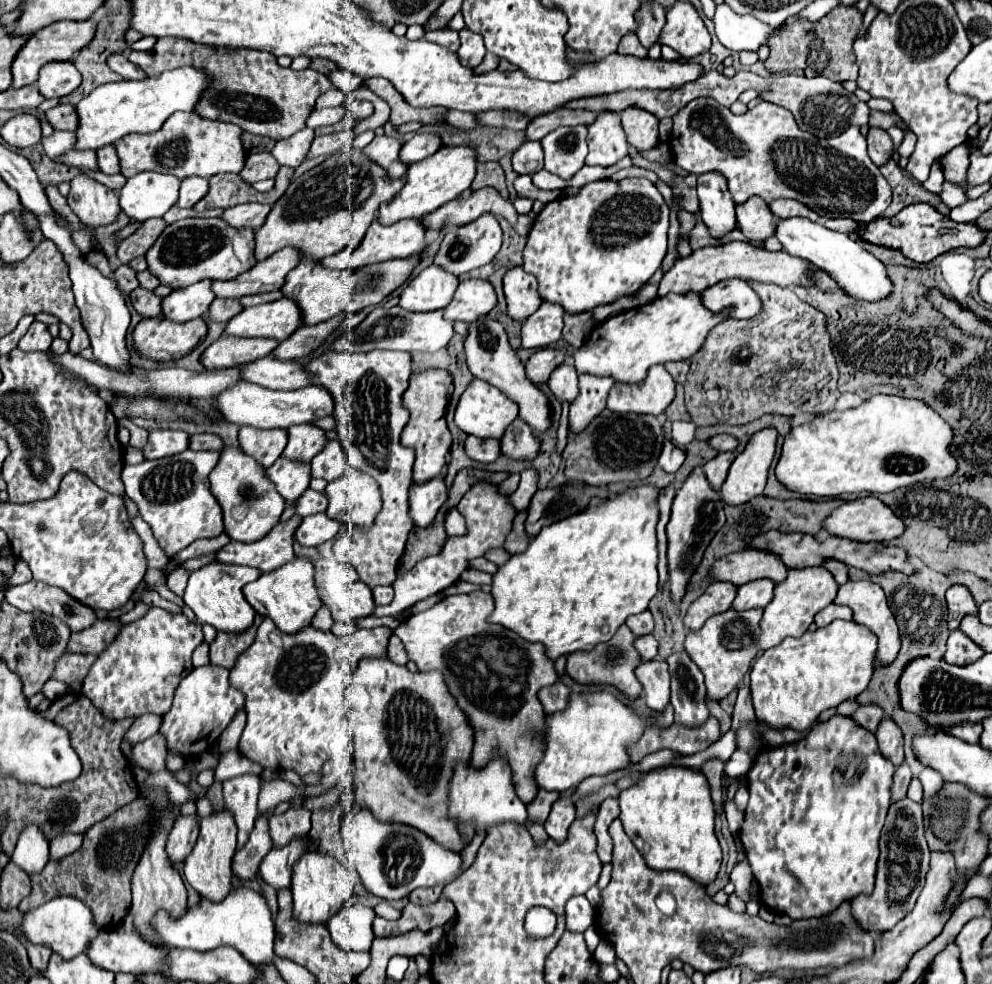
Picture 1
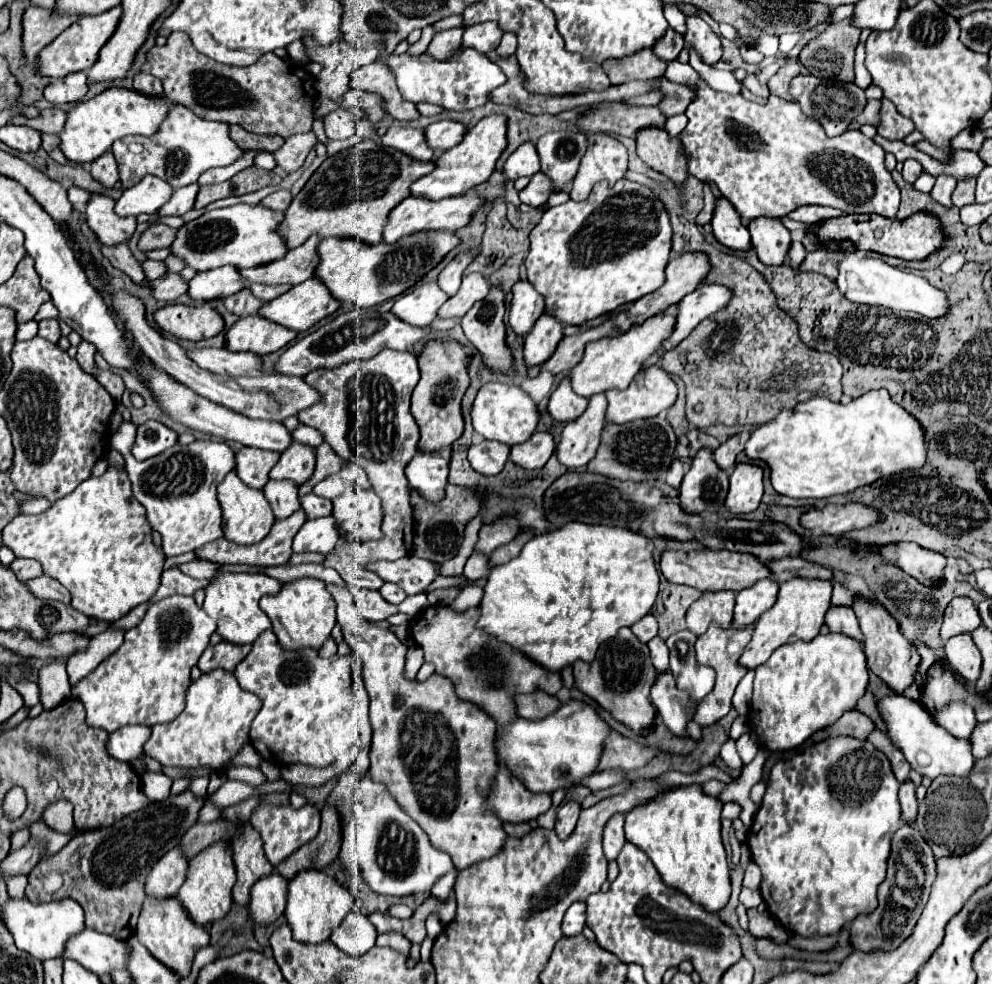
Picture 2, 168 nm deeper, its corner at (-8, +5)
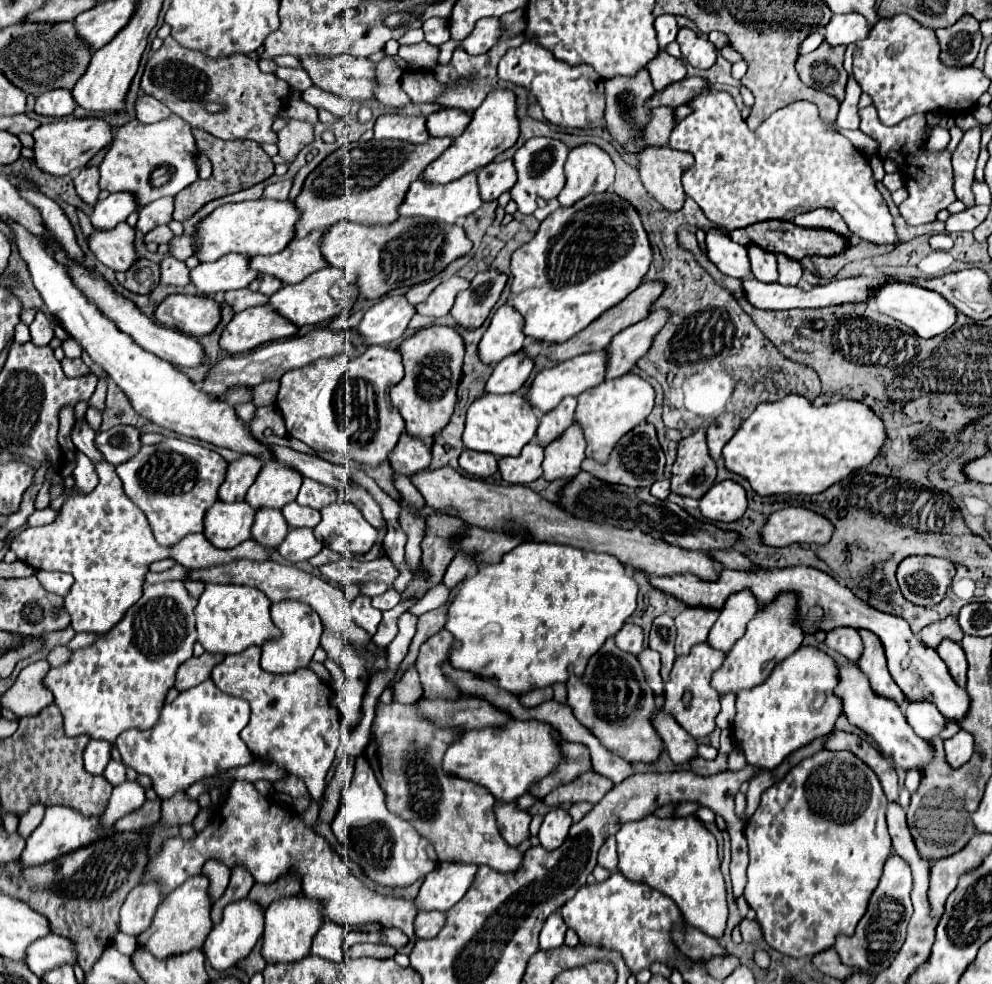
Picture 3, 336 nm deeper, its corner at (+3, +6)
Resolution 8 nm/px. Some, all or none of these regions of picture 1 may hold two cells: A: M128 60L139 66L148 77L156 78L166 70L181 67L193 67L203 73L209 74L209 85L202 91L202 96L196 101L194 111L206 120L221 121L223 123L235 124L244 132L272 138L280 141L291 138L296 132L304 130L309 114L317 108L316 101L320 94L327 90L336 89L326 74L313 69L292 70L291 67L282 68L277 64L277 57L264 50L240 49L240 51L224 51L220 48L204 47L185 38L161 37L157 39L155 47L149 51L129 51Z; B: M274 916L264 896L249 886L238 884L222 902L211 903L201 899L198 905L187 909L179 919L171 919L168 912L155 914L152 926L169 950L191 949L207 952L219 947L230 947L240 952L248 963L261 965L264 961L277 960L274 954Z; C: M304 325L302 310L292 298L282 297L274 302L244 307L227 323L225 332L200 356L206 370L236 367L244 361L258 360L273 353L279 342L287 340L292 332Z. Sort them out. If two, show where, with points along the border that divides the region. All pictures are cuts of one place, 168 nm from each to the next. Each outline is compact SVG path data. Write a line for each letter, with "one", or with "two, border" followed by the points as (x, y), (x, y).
A: one
B: one
C: two, border (223, 333), (243, 337), (273, 337), (278, 342)

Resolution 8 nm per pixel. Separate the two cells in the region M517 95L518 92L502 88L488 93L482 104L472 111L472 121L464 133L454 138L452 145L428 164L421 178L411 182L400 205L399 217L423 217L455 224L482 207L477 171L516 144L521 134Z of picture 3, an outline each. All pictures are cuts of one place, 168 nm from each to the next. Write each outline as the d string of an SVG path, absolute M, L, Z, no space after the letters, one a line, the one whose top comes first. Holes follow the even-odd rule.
M502 88L488 93L482 104L472 111L472 121L463 134L453 139L452 145L442 152L434 162L428 164L421 178L432 185L444 185L472 171L479 171L494 161L498 154L512 148L518 140L521 130L517 114L518 92Z
M477 171L468 172L464 177L444 185L432 185L424 182L423 178L412 181L405 200L399 208L399 217L423 217L440 220L448 224L463 221L469 214L482 207L479 193Z

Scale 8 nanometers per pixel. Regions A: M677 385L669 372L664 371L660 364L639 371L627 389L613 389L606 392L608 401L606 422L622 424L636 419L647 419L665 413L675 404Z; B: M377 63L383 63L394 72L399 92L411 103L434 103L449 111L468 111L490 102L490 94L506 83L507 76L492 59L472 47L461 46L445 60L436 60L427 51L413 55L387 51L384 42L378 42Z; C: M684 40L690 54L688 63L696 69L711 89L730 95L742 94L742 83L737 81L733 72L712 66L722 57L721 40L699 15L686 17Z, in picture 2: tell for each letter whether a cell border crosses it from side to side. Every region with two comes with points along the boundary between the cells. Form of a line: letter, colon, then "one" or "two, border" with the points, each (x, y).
A: one
B: one
C: two, border (688, 47), (691, 47), (705, 63), (711, 66)

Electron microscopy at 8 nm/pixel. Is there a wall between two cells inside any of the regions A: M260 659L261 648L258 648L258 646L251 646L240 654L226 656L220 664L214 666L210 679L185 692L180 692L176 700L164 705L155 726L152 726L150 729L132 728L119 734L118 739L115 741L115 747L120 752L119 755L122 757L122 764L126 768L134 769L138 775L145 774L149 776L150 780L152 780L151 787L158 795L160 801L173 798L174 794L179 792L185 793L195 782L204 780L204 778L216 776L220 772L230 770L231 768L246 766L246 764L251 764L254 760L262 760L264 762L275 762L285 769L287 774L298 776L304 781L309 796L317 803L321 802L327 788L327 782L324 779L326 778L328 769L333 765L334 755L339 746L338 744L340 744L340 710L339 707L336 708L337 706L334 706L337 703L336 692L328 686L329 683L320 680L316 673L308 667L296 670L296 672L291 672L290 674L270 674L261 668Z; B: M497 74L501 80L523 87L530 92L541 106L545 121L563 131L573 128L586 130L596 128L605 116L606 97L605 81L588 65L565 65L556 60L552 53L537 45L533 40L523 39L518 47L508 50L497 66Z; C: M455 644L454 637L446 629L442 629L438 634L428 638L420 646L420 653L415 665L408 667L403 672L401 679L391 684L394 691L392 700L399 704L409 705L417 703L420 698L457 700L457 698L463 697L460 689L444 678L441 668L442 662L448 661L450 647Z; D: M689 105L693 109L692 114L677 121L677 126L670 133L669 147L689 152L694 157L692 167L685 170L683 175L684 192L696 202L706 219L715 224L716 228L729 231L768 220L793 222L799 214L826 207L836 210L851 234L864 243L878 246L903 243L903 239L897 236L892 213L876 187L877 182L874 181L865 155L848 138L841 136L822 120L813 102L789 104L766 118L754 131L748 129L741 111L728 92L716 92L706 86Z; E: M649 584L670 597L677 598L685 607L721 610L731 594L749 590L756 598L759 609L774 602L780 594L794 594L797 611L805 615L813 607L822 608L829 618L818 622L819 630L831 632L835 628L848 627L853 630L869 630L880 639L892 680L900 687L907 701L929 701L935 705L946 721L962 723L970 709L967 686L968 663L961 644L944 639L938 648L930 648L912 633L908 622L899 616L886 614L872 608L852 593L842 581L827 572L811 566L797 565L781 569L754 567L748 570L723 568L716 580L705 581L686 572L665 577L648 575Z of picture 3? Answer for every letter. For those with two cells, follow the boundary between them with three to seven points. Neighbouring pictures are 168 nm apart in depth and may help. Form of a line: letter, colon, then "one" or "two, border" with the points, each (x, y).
A: two, border (210, 678), (224, 692), (243, 697), (248, 702), (249, 720), (239, 736), (255, 759)
B: one
C: two, border (415, 665), (419, 681), (423, 697)
D: one
E: two, border (935, 648), (937, 655), (943, 661), (951, 677), (958, 685), (964, 688)

